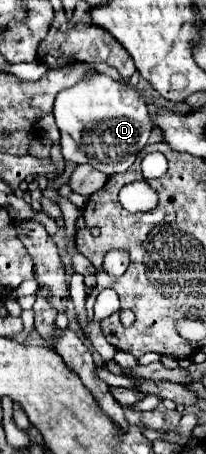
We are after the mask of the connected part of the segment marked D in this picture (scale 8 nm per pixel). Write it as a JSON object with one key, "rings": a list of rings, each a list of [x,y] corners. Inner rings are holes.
{"rings":[[[103,73],[61,91],[55,99],[53,113],[61,131],[61,151],[65,161],[75,165],[89,163],[99,171],[105,171],[105,175],[127,171],[137,153],[145,147],[153,127],[145,99],[139,91],[129,83],[113,81]]]}

